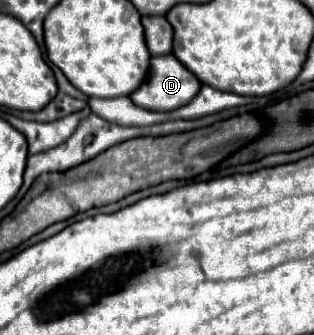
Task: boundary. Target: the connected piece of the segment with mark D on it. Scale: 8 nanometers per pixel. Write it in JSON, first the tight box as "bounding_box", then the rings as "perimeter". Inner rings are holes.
{"bounding_box":[130,55,202,111],"perimeter":[[[174,55],[152,57],[152,75],[148,75],[148,83],[130,95],[130,99],[154,111],[172,111],[176,107],[188,105],[200,91],[202,83],[188,71]]]}

